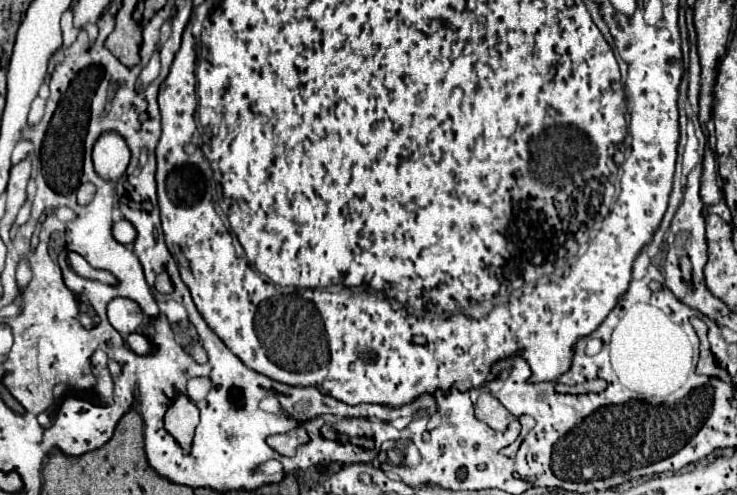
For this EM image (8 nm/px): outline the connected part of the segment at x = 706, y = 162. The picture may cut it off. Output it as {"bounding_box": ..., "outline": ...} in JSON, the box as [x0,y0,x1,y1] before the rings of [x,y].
{"bounding_box":[701,149,721,205],"outline":[[[705,149],[703,157],[703,177],[701,177],[701,199],[705,205],[715,205],[721,201],[721,191],[717,187],[717,169],[715,169],[715,153]]]}

